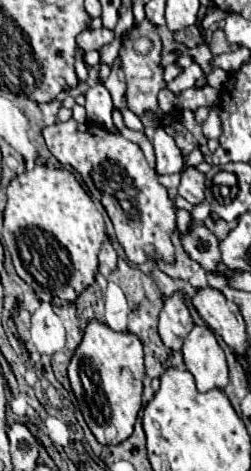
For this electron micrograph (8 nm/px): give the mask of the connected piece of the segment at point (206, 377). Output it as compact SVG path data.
M195 326L185 338L181 352L199 392L209 392L213 388L223 390L229 384L225 352L207 326Z

